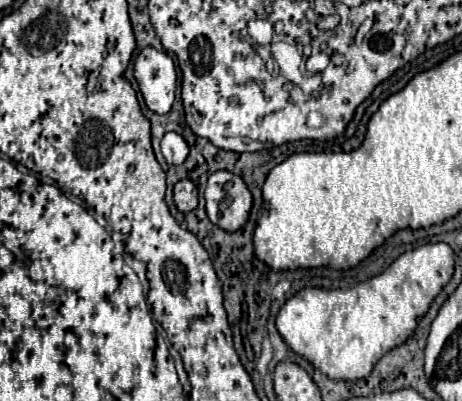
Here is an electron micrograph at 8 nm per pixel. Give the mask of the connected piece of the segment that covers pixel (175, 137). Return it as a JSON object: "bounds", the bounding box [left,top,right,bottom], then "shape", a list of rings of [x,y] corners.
{"bounds":[162,132,188,166],"shape":[[[168,132],[162,138],[162,154],[164,154],[168,164],[178,166],[178,164],[182,164],[188,158],[188,144],[186,144],[186,140],[180,134]]]}

